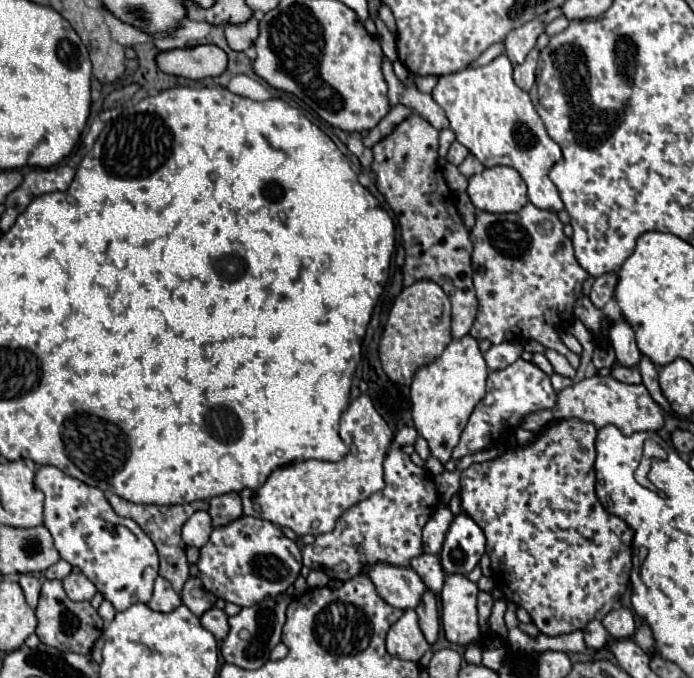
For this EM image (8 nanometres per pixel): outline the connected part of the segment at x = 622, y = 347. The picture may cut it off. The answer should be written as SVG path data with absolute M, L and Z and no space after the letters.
M617 321L611 325L609 341L615 349L615 357L621 367L637 367L639 365L641 351L637 349L633 329L629 327L627 321Z

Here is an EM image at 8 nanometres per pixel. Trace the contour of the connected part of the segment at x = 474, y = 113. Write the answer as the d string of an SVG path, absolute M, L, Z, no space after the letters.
M505 53L485 67L463 69L439 77L431 95L447 113L457 141L465 145L485 167L509 165L517 169L527 183L527 197L535 207L555 213L563 209L559 191L547 175L553 163L561 159L561 149L547 135L529 93L515 85L513 65Z

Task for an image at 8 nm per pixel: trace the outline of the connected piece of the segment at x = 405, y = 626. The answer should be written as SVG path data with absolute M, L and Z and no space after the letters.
M407 609L405 615L387 633L387 653L397 659L419 661L429 649L429 643L419 627L415 609Z

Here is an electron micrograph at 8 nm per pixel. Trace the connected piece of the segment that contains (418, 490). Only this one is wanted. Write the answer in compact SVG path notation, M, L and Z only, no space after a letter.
M389 449L385 457L385 489L359 501L347 509L331 533L315 537L315 543L305 545L303 565L323 569L331 579L347 581L361 573L361 565L385 561L391 565L409 567L413 557L423 553L421 529L437 507L437 489L433 477L417 467L409 455L399 449Z

